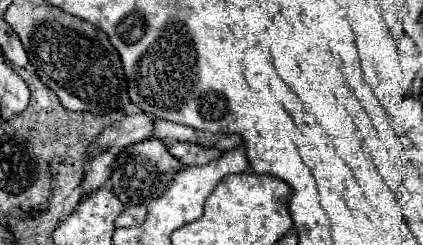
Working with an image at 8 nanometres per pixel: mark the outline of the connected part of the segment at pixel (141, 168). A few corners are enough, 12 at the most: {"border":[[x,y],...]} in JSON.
{"border":[[158,138],[124,148],[112,186],[124,206],[164,192],[182,164]]}

